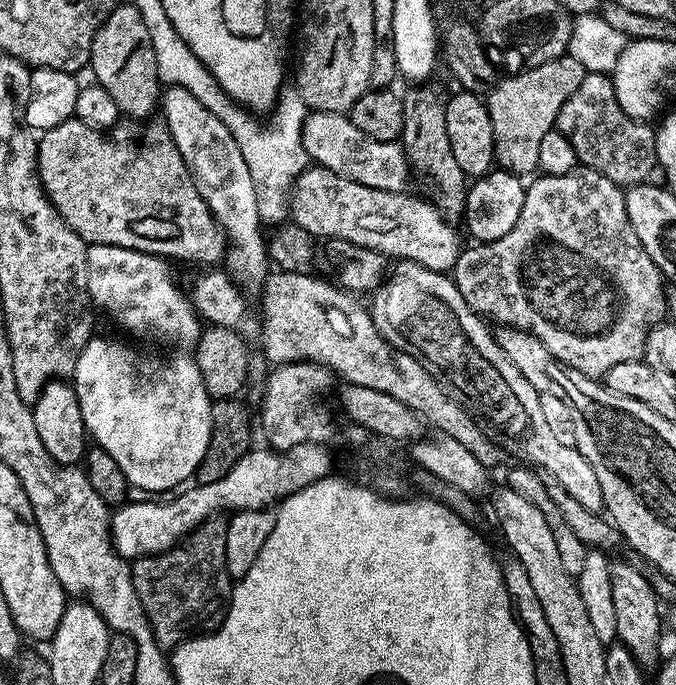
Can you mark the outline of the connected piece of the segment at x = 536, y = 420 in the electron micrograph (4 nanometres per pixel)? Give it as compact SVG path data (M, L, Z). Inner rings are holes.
M411 262L393 265L390 275L370 296L376 333L393 348L423 361L481 421L488 420L487 427L493 433L500 432L498 440L505 453L521 456L521 461L557 480L578 506L603 513L604 495L598 474L577 448L562 446L554 438L542 414L540 393L522 378L518 366L500 349L495 335L488 333L489 325L462 298L451 275Z

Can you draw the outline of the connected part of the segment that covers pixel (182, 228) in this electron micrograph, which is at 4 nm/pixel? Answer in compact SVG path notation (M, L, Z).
M75 118L66 120L39 137L36 170L49 202L68 223L70 230L74 230L74 234L87 245L113 244L172 260L208 264L204 266L216 266L219 260L221 263L225 259L228 237L206 206L202 194L198 194L198 186L182 154L178 154L178 146L174 146L167 124L159 119L141 122L124 118L107 131L86 126Z

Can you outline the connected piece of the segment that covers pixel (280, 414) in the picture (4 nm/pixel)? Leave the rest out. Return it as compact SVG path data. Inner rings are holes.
M277 364L264 384L264 405L260 408L260 424L264 427L267 447L287 450L299 444L331 445L336 436L336 420L328 405L328 391L332 388L333 373L320 364Z

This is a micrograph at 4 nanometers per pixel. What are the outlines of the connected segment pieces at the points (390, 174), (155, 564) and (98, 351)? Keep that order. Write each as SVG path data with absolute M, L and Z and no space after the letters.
M313 111L304 123L302 142L313 165L334 170L334 174L362 182L362 186L374 186L387 192L404 192L407 189L410 165L403 147L396 142L378 142L362 134L362 130L358 130L347 115Z
M217 514L209 520L203 520L193 532L173 548L153 556L137 556L131 561L134 590L142 602L142 610L150 622L152 633L162 638L165 645L175 646L182 640L215 630L223 622L226 605L234 587L233 577L229 576L226 566L227 529L228 520L223 515Z
M96 334L86 342L82 354L78 354L78 366L74 373L78 406L82 410L84 428L89 437L102 450L106 450L114 462L118 462L131 487L142 487L143 490L161 494L167 493L167 488L179 489L185 482L191 481L202 462L202 454L206 454L206 446L210 446L213 399L202 382L195 359L188 354L176 355L180 356L139 352L120 340L107 340Z

